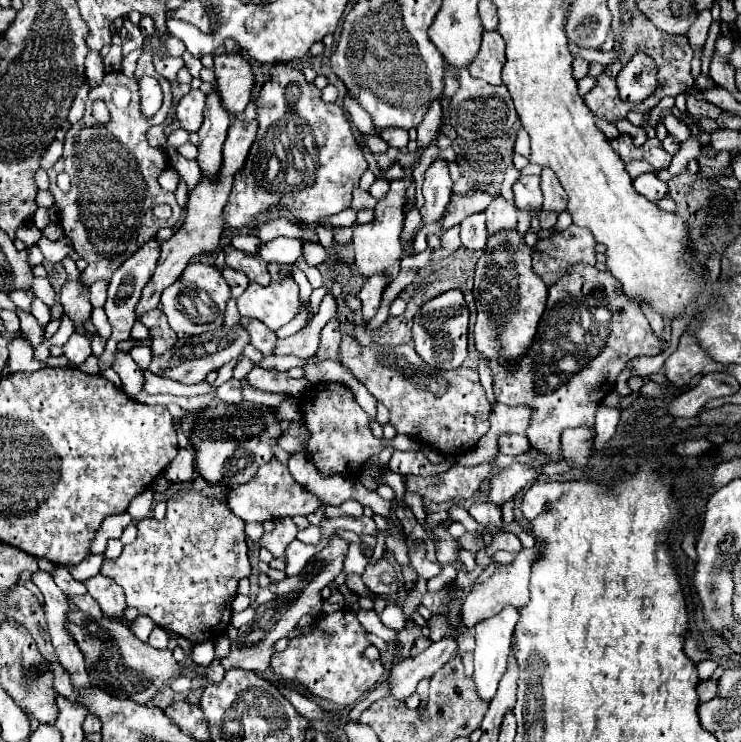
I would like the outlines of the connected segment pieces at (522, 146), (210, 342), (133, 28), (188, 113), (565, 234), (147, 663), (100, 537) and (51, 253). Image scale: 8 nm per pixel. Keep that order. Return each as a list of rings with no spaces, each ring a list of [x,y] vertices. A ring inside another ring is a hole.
[[[524,129],[519,130],[517,133],[514,152],[527,159],[530,158],[530,137]]]
[[[242,325],[220,327],[216,331],[208,331],[202,335],[190,335],[186,339],[178,339],[176,345],[172,347],[172,351],[168,351],[164,355],[152,355],[152,363],[150,363],[148,371],[154,375],[162,375],[162,377],[186,383],[186,385],[200,383],[200,381],[204,381],[204,377],[210,371],[218,371],[224,363],[238,359],[248,343],[250,343],[248,331]]]
[[[124,17],[124,31],[126,31],[126,37],[124,37],[124,43],[122,43],[122,53],[124,55],[128,55],[130,51],[144,45],[144,39],[142,39],[142,33],[140,33],[138,25],[130,23],[130,19],[126,19],[126,17]]]
[[[192,89],[182,101],[178,103],[178,121],[180,127],[188,132],[197,132],[203,122],[203,110],[205,108],[206,95],[200,89]]]
[[[570,225],[562,233],[538,241],[534,247],[534,269],[550,287],[576,263],[596,265],[594,247],[596,241],[592,241],[592,233],[588,233],[588,229]]]
[[[70,609],[66,631],[84,655],[92,685],[114,697],[128,697],[144,705],[162,689],[162,685],[168,685],[180,675],[182,667],[174,661],[170,649],[160,651],[150,647],[148,643],[140,641],[126,625],[116,623],[108,617],[90,617],[80,609]]]
[[[122,513],[122,515],[116,515],[116,517],[106,517],[104,519],[104,525],[98,529],[96,537],[92,539],[92,549],[90,553],[92,555],[102,555],[102,547],[106,545],[108,539],[118,539],[122,535],[122,531],[130,525],[132,517],[128,513]]]
[[[42,237],[40,241],[38,241],[38,247],[42,249],[42,253],[44,253],[44,259],[46,261],[62,261],[64,257],[68,257],[72,251],[74,251],[74,245],[72,245],[72,239],[70,237],[62,237],[62,239],[58,239],[58,241],[50,241],[50,239],[46,239],[46,237]]]

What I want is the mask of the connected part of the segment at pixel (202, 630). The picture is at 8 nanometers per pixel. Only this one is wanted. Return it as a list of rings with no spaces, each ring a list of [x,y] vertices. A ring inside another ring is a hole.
[[[196,479],[196,483],[192,485],[192,489],[186,489],[186,491],[180,491],[176,493],[174,497],[170,497],[168,501],[168,513],[166,517],[160,521],[156,521],[154,517],[146,517],[142,521],[138,521],[138,537],[130,543],[130,545],[124,545],[124,551],[118,559],[106,559],[100,573],[114,579],[126,593],[126,603],[128,607],[136,607],[142,615],[150,617],[156,625],[160,625],[162,629],[168,629],[168,631],[174,631],[176,635],[192,641],[192,643],[202,643],[202,641],[214,641],[216,637],[220,637],[228,623],[230,623],[230,617],[232,617],[232,601],[236,597],[236,589],[238,589],[238,581],[242,577],[248,577],[250,575],[250,561],[248,561],[248,547],[246,547],[246,537],[244,537],[244,521],[240,521],[230,509],[228,505],[224,503],[224,491],[226,487],[224,485],[208,485],[206,481],[200,481]]]

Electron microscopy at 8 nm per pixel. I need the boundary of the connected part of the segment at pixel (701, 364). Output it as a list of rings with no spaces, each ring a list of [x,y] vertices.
[[[684,333],[680,337],[678,349],[666,359],[664,363],[664,375],[674,385],[688,385],[690,379],[698,373],[724,373],[722,365],[716,365],[708,355],[696,345],[692,333]]]

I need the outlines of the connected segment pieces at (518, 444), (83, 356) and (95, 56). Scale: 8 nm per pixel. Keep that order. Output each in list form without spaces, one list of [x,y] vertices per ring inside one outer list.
[[[500,435],[498,437],[498,453],[500,455],[522,455],[530,449],[530,443],[526,439],[526,435]]]
[[[74,333],[68,343],[64,345],[64,355],[76,363],[76,365],[82,365],[90,355],[92,355],[92,349],[90,349],[90,341],[86,335],[82,333]]]
[[[90,51],[88,57],[86,57],[86,79],[90,83],[90,89],[100,85],[104,77],[104,63],[102,63],[102,57],[98,51]]]

